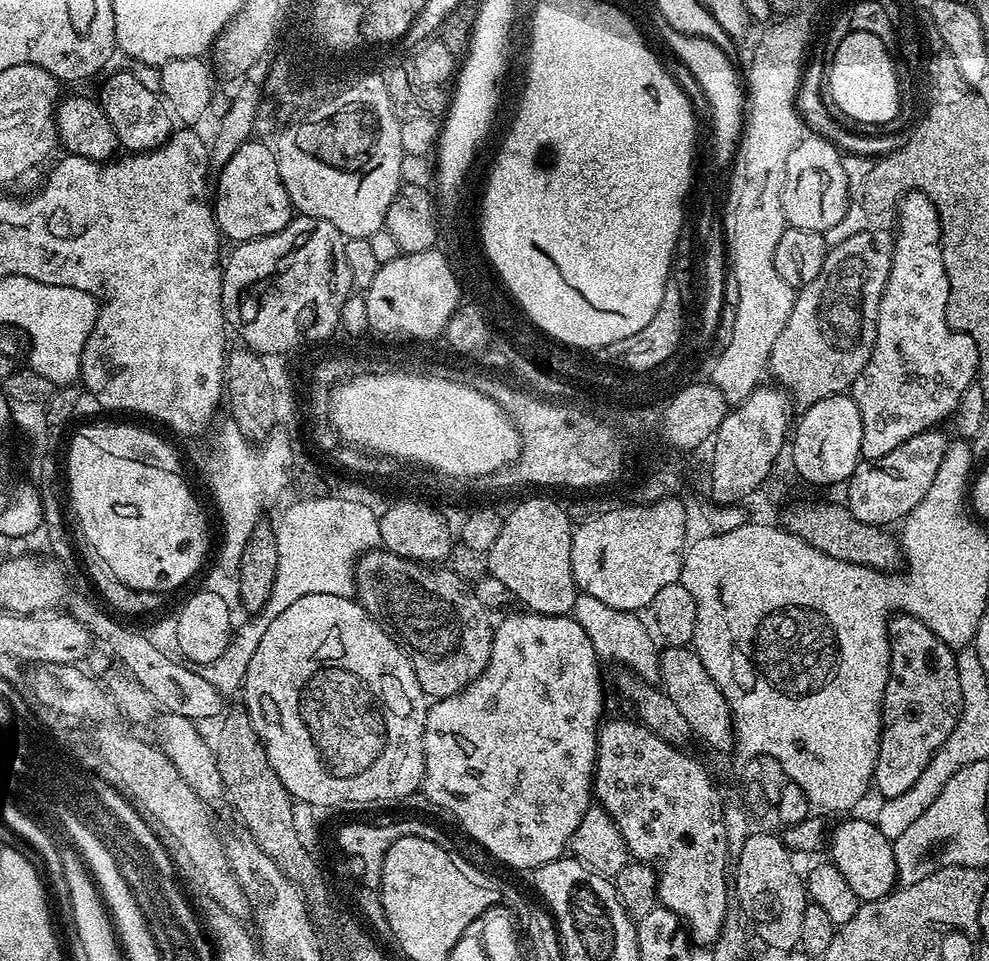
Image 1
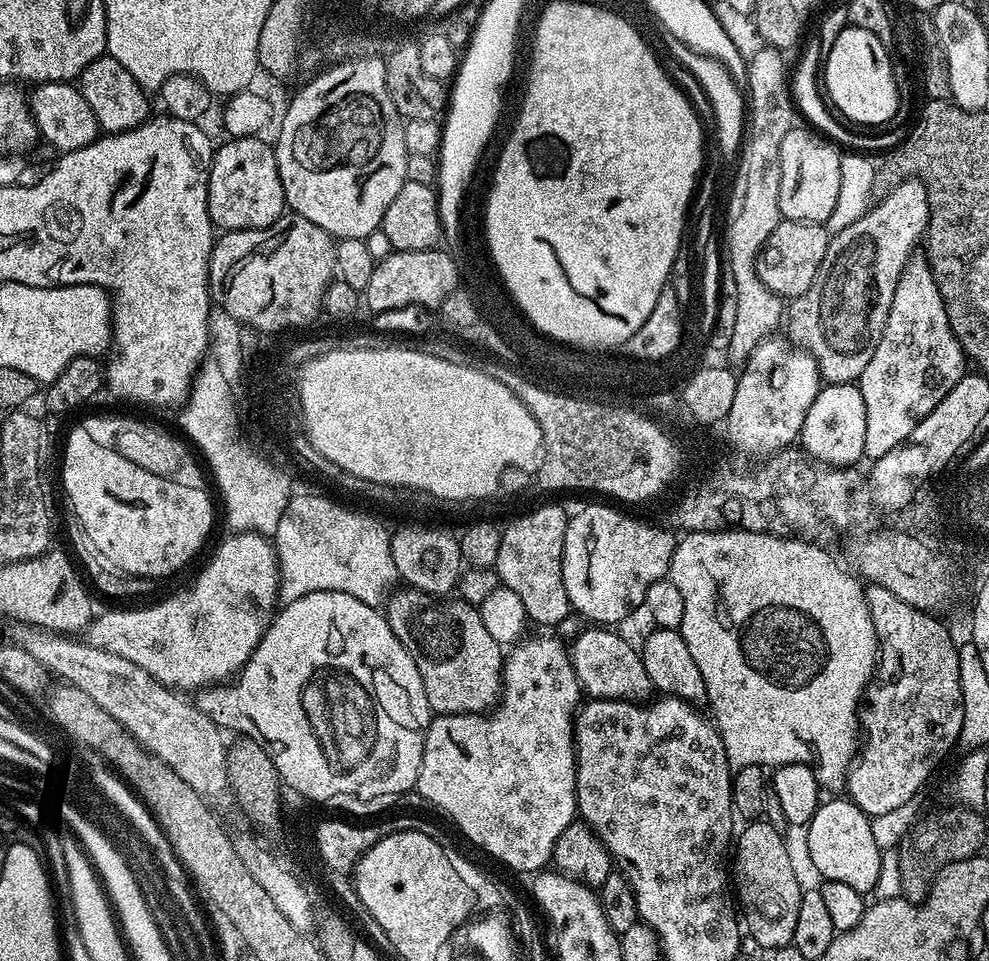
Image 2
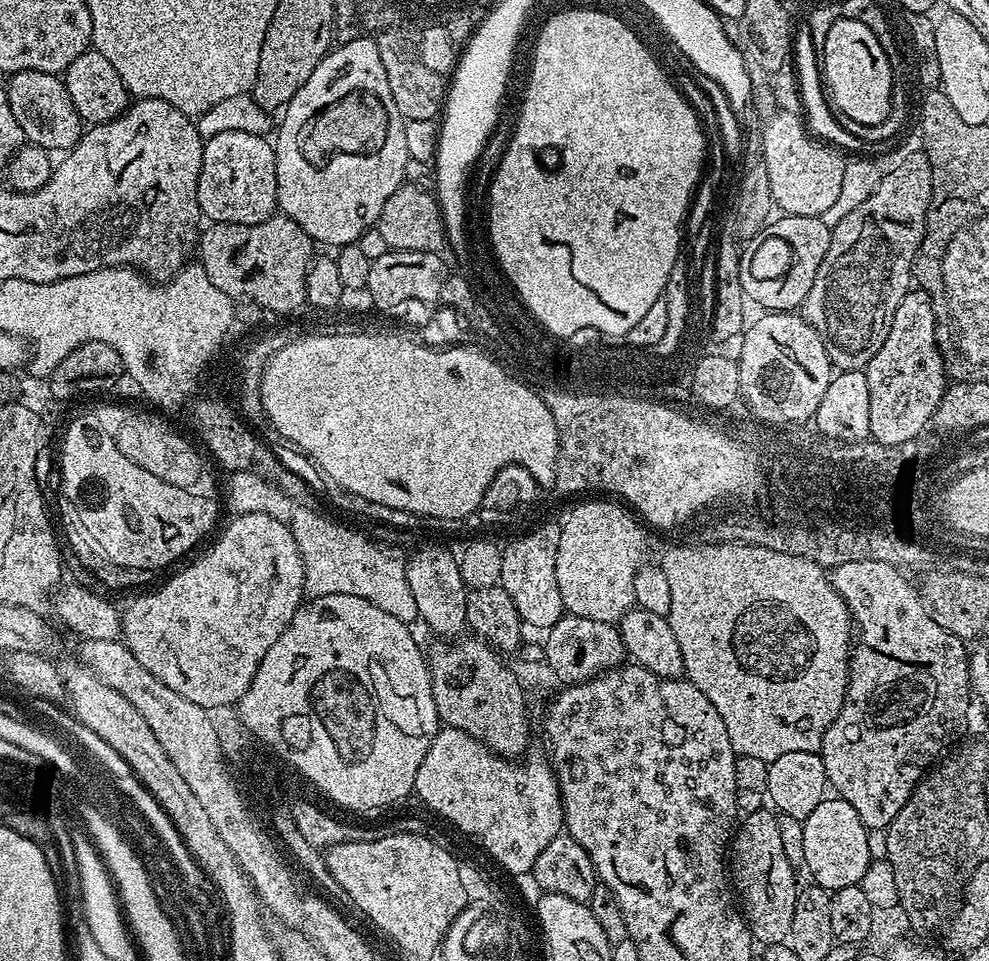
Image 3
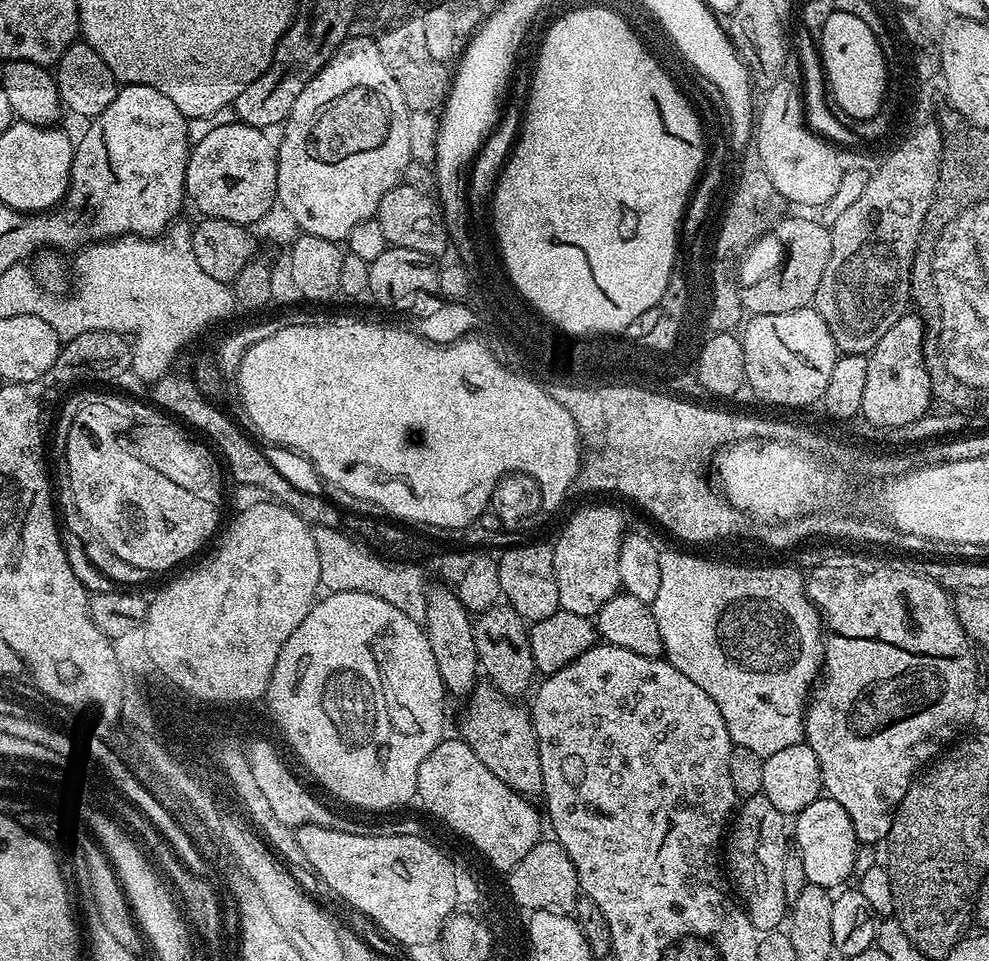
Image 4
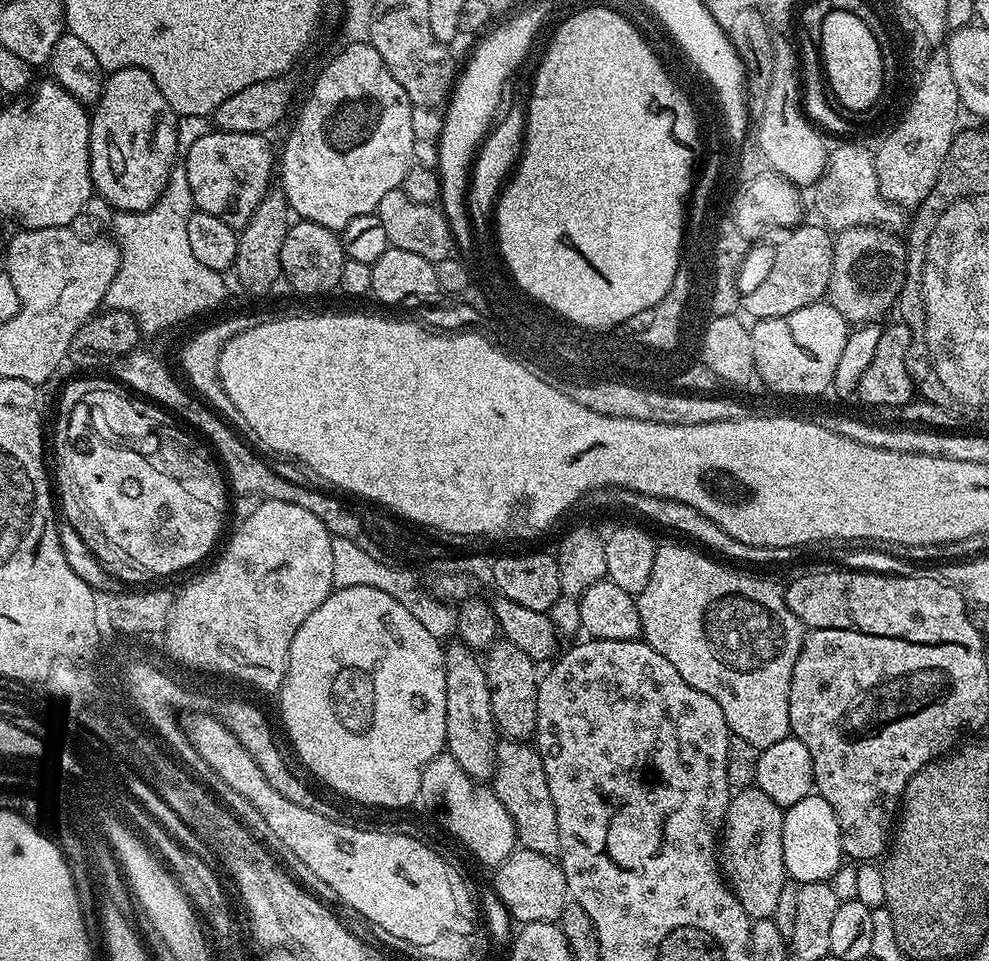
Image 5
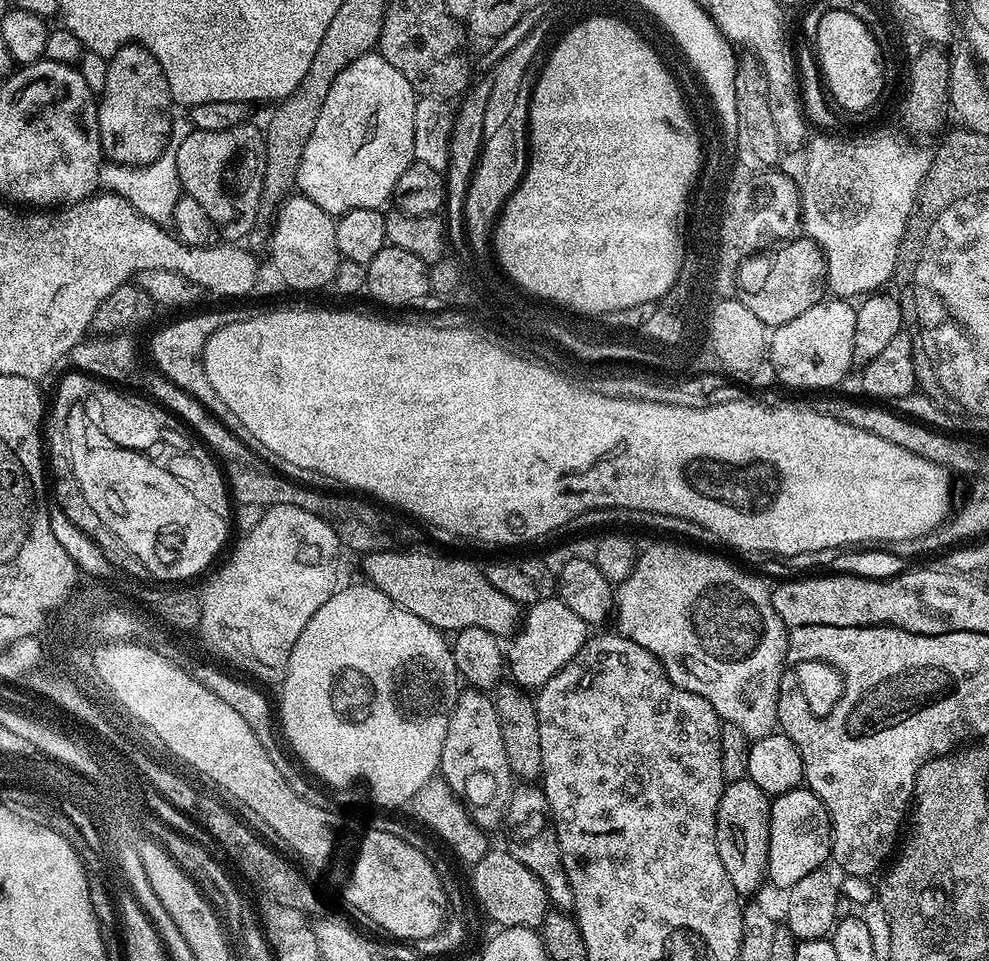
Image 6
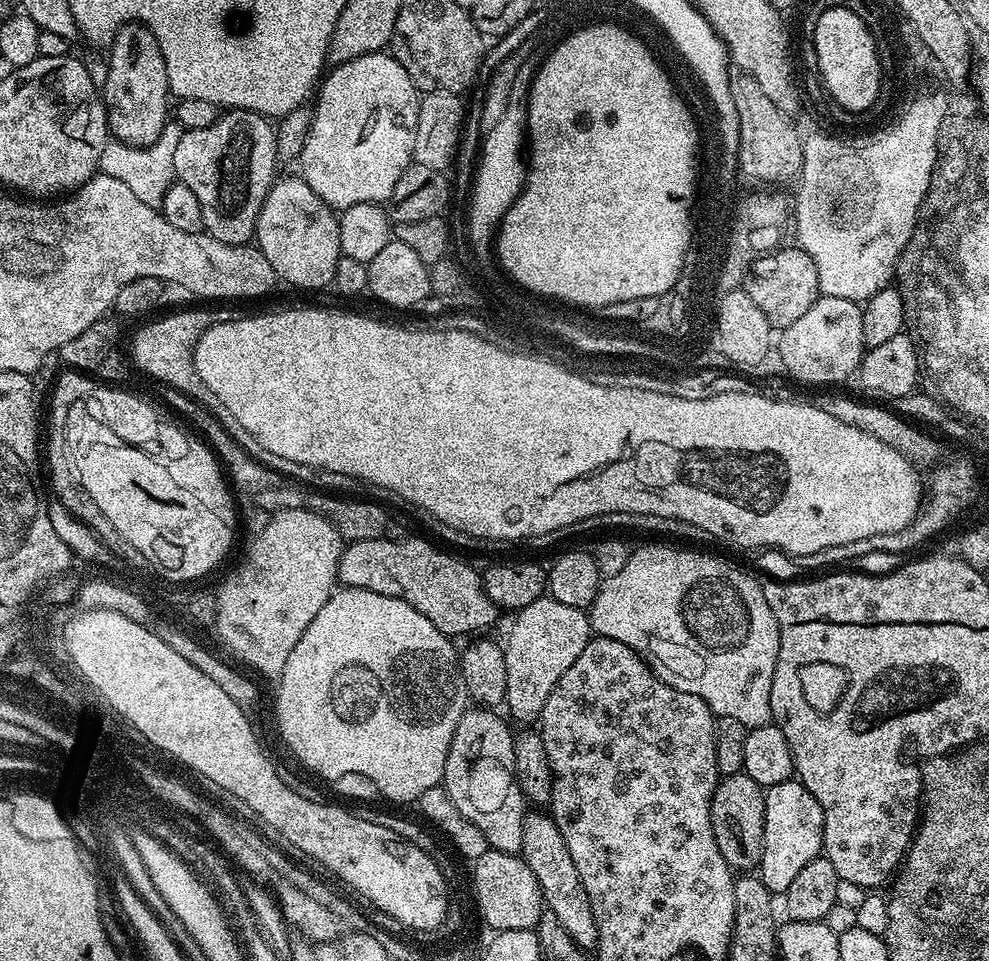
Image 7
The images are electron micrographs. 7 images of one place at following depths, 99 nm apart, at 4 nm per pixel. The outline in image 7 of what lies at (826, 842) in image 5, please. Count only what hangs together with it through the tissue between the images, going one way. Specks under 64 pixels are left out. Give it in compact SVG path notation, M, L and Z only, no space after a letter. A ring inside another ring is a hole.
M799 779L778 782L764 793L764 841L758 865L762 883L774 894L782 894L794 877L815 856L824 851L824 815L822 806Z

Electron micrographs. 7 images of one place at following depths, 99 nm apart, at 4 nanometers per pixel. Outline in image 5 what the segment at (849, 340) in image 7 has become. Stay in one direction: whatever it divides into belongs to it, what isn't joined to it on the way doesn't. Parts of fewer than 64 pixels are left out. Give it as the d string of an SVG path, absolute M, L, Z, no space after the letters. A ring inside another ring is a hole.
M817 302L810 306L802 306L802 310L794 310L794 314L786 314L778 318L756 320L751 325L754 342L755 375L772 392L781 392L784 396L820 396L832 387L834 370L838 366L838 358L846 346L846 338L850 331L847 320L834 310L827 302Z

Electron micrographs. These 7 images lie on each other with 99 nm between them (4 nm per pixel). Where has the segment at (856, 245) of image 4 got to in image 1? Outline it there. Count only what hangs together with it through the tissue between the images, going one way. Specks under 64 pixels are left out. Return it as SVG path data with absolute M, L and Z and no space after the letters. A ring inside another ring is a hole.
M867 230L851 233L843 237L841 244L833 243L828 250L826 262L822 262L822 270L814 282L799 289L794 302L794 310L790 310L790 318L786 318L786 326L782 326L782 334L774 342L774 350L770 350L767 371L776 375L775 383L801 409L810 407L814 402L822 402L822 398L839 396L851 389L853 382L862 374L876 341L878 326L878 306L882 302L884 287L892 265L892 246L894 236L891 231L874 232Z

